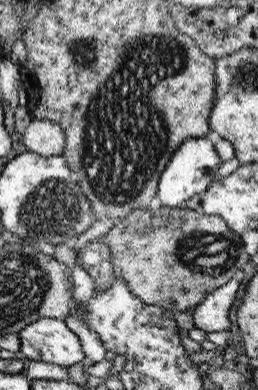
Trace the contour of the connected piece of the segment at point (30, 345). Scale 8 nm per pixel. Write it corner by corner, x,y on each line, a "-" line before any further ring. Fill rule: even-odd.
42,317
25,325
17,336
19,357
69,367
84,357
78,337
60,318

